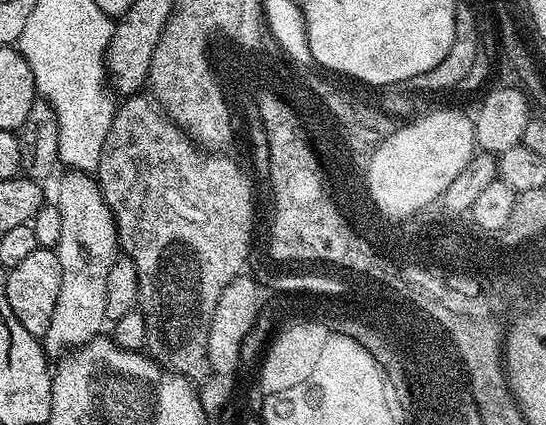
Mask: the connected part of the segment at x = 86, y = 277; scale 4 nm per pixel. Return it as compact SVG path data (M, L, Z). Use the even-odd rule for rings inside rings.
M79 170L64 174L57 187L57 195L53 197L61 216L61 236L56 249L61 264L61 288L53 320L43 338L44 352L53 359L79 348L102 332L101 327L107 321L106 280L119 256L116 223L100 193L98 182Z

